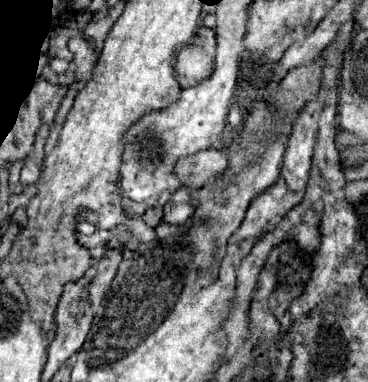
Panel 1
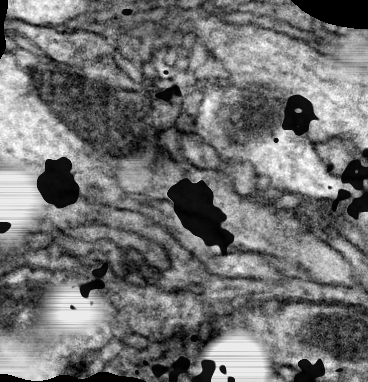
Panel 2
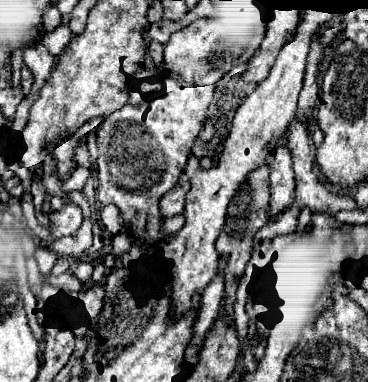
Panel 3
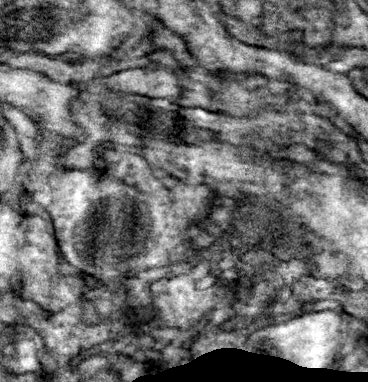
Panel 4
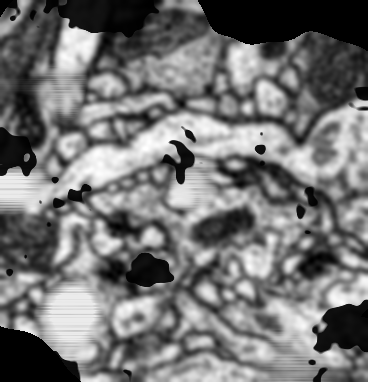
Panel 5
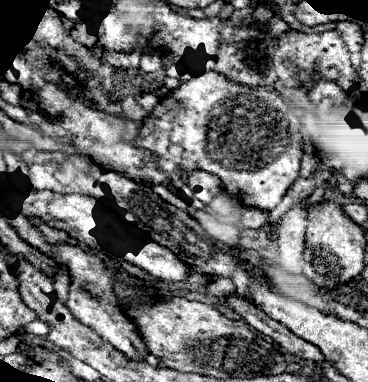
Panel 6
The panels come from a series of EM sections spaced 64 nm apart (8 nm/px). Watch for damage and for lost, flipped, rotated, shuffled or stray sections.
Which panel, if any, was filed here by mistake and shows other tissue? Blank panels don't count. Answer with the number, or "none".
5

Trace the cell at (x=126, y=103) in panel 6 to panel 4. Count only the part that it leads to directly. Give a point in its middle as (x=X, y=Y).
(x=218, y=215)

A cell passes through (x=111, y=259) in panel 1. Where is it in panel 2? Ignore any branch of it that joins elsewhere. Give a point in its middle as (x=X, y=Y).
(x=104, y=71)

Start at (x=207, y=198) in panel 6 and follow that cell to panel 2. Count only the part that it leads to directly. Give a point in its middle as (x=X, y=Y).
(x=198, y=154)

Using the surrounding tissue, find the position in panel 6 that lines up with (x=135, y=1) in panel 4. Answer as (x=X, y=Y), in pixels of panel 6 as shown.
(x=145, y=343)

